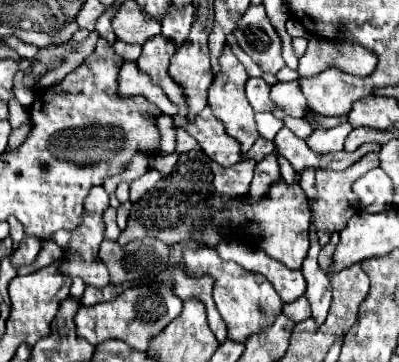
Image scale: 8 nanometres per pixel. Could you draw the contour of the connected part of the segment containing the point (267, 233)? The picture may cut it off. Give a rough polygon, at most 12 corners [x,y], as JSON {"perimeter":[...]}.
{"perimeter":[[271,185],[245,195],[207,207],[205,223],[257,235],[271,259],[301,269],[311,209],[299,185]]}

